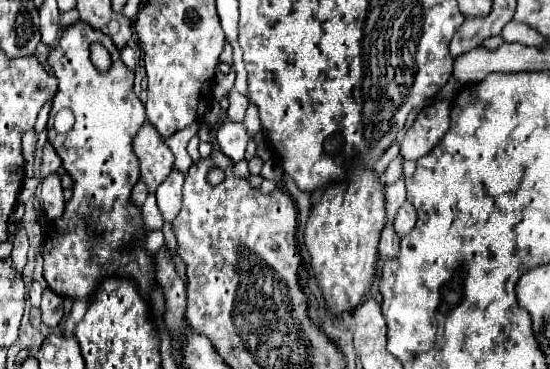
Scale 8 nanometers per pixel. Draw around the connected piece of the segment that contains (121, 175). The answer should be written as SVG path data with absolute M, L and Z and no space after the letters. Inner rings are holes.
M77 21L75 25L65 29L61 41L49 53L49 63L59 81L59 89L53 97L53 107L51 107L49 125L47 125L49 143L55 147L57 155L63 159L63 167L71 175L75 185L73 185L73 197L65 205L63 217L53 223L53 229L43 243L43 259L45 259L43 277L49 289L55 291L57 295L67 295L71 299L85 299L95 293L95 289L105 277L123 275L123 277L133 279L139 285L139 291L143 293L143 297L147 297L149 285L155 279L155 273L153 273L155 269L153 269L149 253L141 249L135 249L133 253L123 253L123 245L131 243L133 239L143 239L141 209L129 203L131 189L139 181L139 159L135 157L135 151L133 151L133 139L147 121L145 107L133 93L133 73L123 65L115 43L105 33L91 29L83 21ZM95 41L101 43L111 53L113 65L107 73L99 73L89 59L89 45ZM65 107L73 111L75 123L67 133L59 133L53 121L55 121L55 115Z

